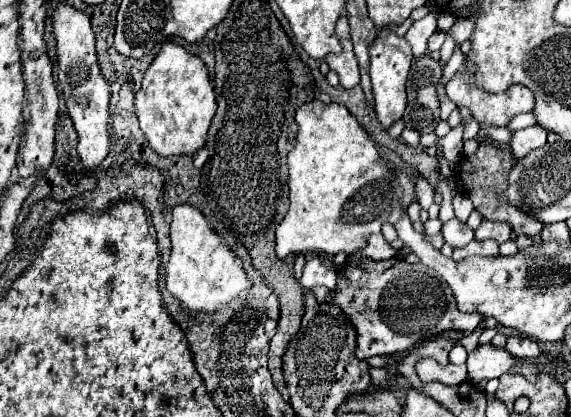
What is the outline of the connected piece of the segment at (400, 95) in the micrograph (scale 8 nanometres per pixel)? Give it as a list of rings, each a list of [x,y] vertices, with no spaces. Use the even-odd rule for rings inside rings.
[[[382,28],[370,48],[370,80],[372,80],[372,92],[376,102],[376,116],[384,128],[390,128],[396,120],[402,118],[408,96],[406,96],[406,80],[412,64],[412,48],[410,44],[390,32],[388,28]]]

